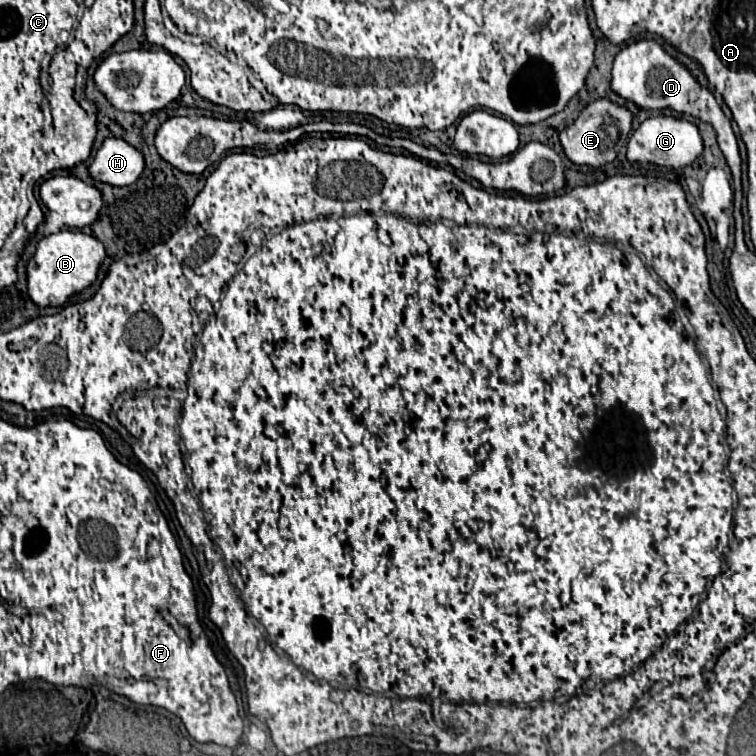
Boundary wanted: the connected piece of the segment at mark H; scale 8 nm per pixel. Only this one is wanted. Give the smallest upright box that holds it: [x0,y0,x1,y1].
[88,138,144,186]

